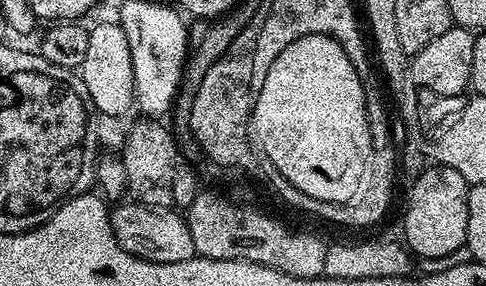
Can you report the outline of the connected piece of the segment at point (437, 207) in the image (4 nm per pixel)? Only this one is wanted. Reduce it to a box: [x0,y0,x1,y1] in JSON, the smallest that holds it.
[403,164,469,258]

